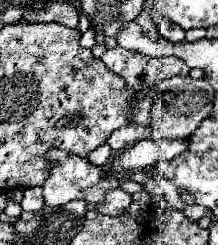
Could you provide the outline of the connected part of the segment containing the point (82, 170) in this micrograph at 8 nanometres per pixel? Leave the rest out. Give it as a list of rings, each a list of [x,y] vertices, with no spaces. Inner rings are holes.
[[[52,149],[46,159],[52,165],[50,177],[44,181],[44,201],[46,201],[48,207],[66,205],[72,199],[82,199],[82,201],[90,201],[90,203],[102,203],[104,201],[104,193],[108,189],[120,185],[118,177],[114,173],[110,173],[106,167],[96,167],[88,159],[82,159],[82,157],[74,157],[74,155],[68,157],[66,151]],[[104,177],[106,177],[106,187],[100,187]]]

